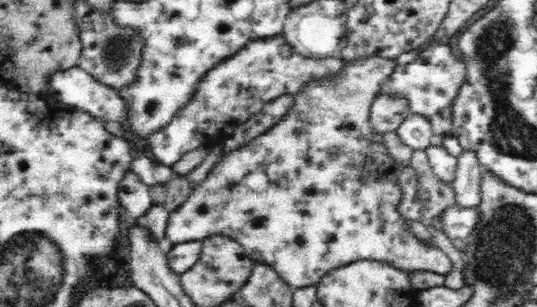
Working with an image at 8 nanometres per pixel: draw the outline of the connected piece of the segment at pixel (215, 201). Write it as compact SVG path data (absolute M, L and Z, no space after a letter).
M380 57L358 60L354 64L345 65L344 76L337 81L337 84L314 84L312 87L306 88L304 92L296 94L294 107L278 125L270 129L266 135L262 135L255 141L252 141L252 144L248 144L241 150L229 153L220 163L213 166L206 178L194 186L187 200L169 214L166 243L202 241L206 237L225 236L235 243L239 243L246 257L249 257L254 262L270 265L288 285L295 287L316 284L322 275L326 275L336 265L362 257L388 258L389 261L405 266L406 269L422 269L444 274L450 273L453 268L453 261L450 257L445 257L442 250L438 247L426 248L422 247L422 244L418 244L415 236L407 230L405 225L406 219L396 212L396 201L400 199L400 190L398 190L398 186L394 182L397 168L396 163L392 161L392 158L386 156L386 150L384 150L381 139L382 135L375 135L374 132L370 131L370 124L366 123L366 111L368 110L368 105L378 96L378 85L382 83L383 78L388 73L392 73L395 66L392 60Z

